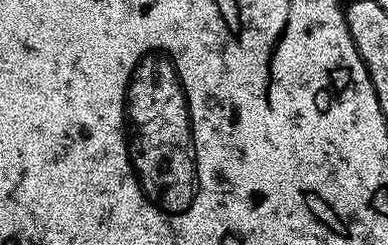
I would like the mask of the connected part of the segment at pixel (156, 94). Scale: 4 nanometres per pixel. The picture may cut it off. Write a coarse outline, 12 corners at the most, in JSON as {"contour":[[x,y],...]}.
{"contour":[[154,48],[128,83],[144,197],[196,210],[198,123],[180,62]]}

